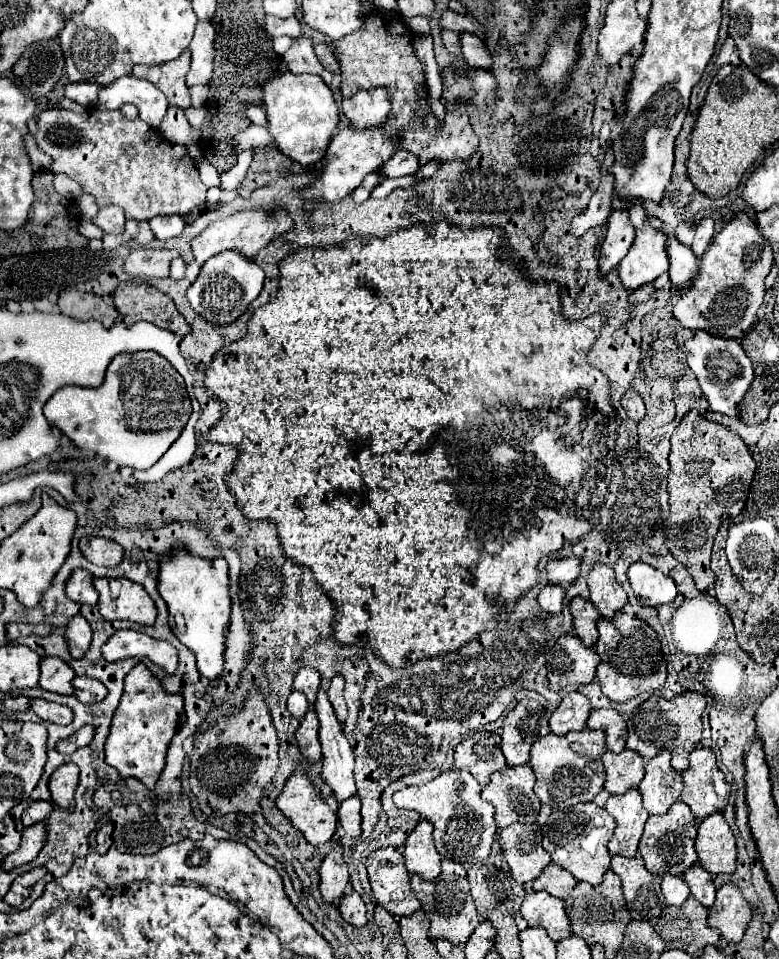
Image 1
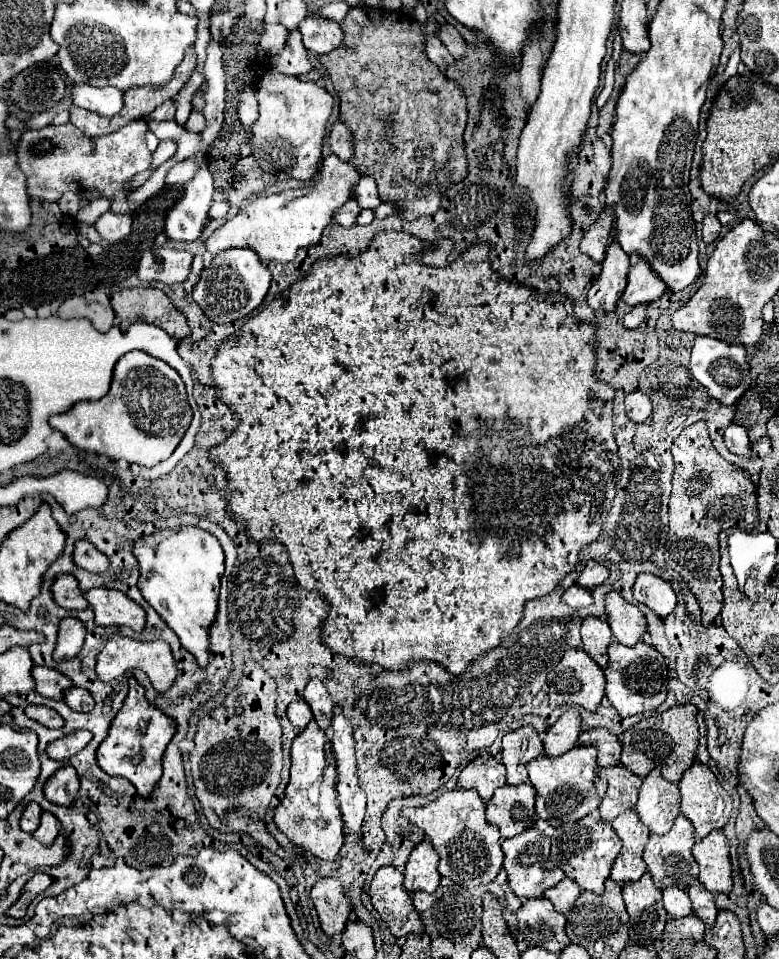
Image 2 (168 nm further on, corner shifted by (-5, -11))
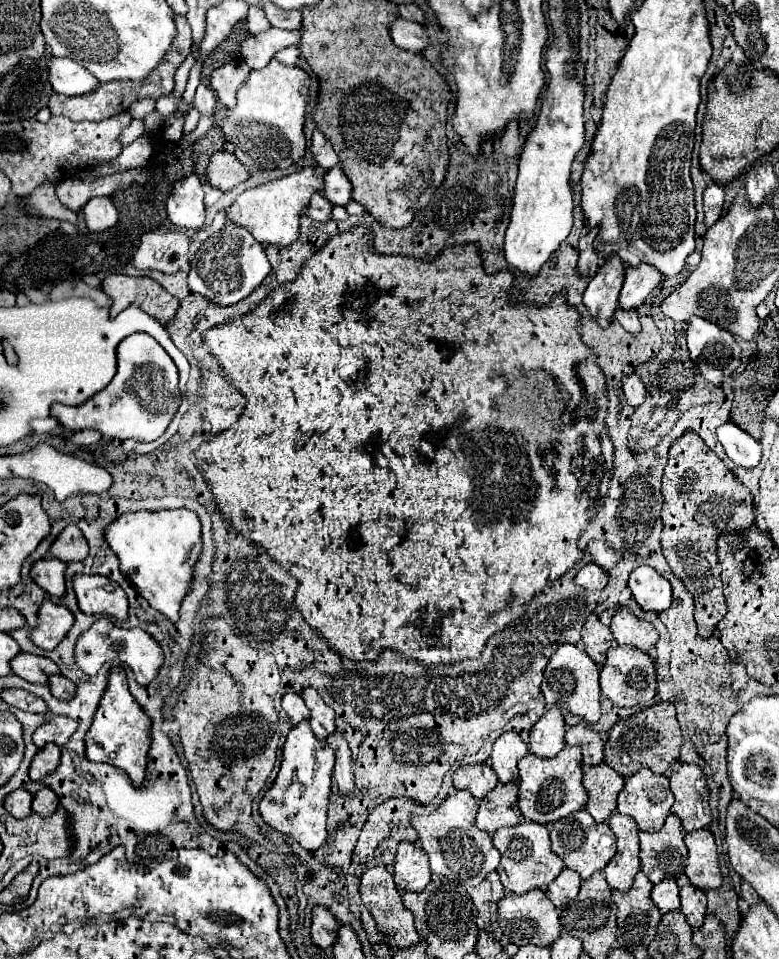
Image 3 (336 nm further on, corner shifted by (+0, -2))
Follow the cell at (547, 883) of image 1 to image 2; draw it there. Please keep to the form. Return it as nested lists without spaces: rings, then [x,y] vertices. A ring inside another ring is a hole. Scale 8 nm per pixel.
[[[564,878],[562,882],[558,882],[558,886],[546,890],[544,896],[554,904],[554,908],[556,908],[560,914],[566,914],[566,912],[574,906],[574,902],[576,902],[576,898],[580,896],[580,892],[582,892],[582,888],[580,888],[574,880]]]

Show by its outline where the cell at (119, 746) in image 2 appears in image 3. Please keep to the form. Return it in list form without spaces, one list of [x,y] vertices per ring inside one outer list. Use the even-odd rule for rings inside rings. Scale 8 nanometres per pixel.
[[[113,667],[109,675],[109,685],[93,717],[93,725],[85,735],[85,755],[89,761],[101,761],[123,769],[131,777],[133,785],[141,787],[145,779],[149,749],[151,749],[151,719],[131,695],[127,687],[125,669]]]

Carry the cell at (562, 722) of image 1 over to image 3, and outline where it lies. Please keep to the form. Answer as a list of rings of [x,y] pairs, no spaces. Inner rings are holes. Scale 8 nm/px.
[[[559,707],[549,709],[529,733],[529,751],[539,757],[555,757],[565,747],[565,719]]]

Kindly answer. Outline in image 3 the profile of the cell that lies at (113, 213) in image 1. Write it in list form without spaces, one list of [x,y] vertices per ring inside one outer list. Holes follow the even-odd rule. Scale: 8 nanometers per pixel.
[[[93,197],[83,207],[89,231],[107,231],[119,219],[117,209],[109,197]]]

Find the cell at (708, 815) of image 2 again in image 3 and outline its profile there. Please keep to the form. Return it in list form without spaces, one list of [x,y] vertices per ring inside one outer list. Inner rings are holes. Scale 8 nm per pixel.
[[[683,763],[671,775],[671,791],[675,795],[675,803],[671,811],[681,819],[681,825],[687,833],[695,829],[705,829],[711,823],[711,807],[709,807],[709,789],[707,777],[699,765]]]

